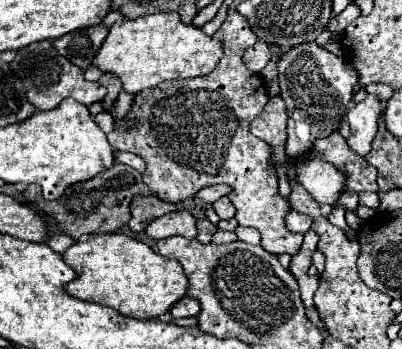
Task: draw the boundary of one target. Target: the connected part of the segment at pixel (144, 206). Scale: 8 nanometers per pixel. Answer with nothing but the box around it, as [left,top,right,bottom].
[129,196,179,232]

